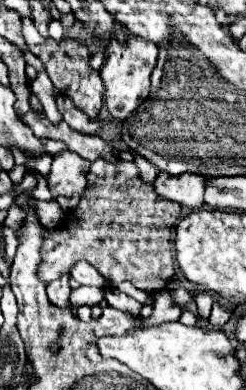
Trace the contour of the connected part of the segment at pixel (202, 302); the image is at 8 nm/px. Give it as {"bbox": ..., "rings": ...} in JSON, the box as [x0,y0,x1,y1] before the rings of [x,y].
{"bbox":[195,293,213,321],"rings":[[[199,293],[199,295],[195,297],[195,301],[197,301],[197,307],[199,307],[199,319],[201,319],[201,321],[207,321],[209,315],[211,315],[211,305],[213,305],[211,295]]]}

